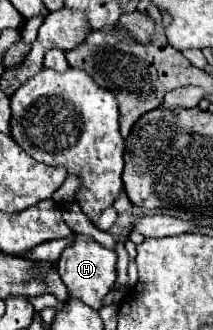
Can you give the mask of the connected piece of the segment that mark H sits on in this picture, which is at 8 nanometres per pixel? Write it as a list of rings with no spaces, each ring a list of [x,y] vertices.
[[[78,234],[76,242],[62,252],[60,260],[56,262],[56,270],[58,270],[64,286],[68,288],[70,298],[78,298],[84,304],[88,304],[90,308],[100,310],[102,298],[110,292],[110,288],[116,282],[116,252],[106,250],[104,246],[94,242],[90,236]]]

